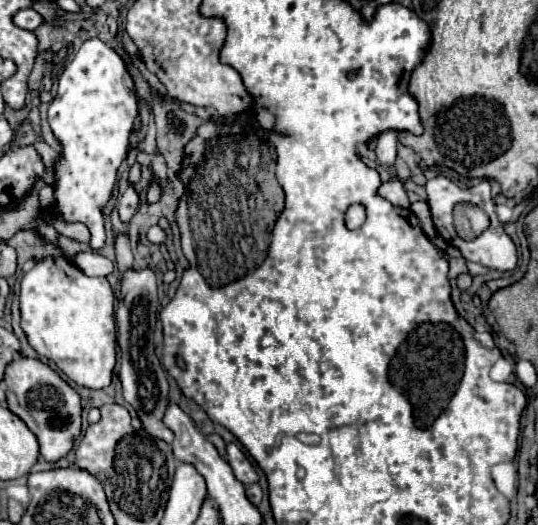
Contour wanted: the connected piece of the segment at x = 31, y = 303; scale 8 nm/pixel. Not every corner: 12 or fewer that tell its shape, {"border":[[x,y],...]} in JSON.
{"border":[[47,256],[21,280],[29,344],[77,386],[117,364],[113,290]]}

